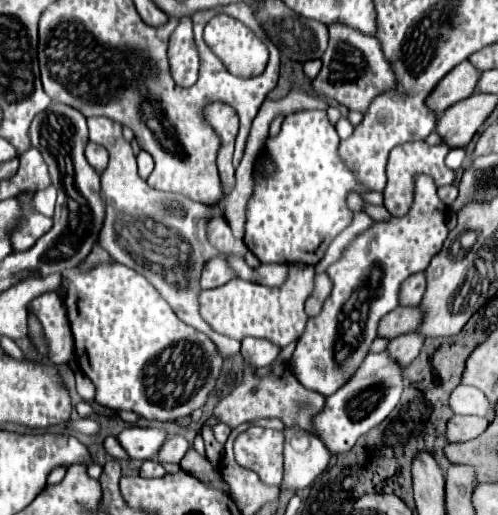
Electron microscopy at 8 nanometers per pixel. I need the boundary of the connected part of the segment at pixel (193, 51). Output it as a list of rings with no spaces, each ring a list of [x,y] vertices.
[[[184,16],[169,39],[171,75],[177,85],[191,87],[199,77],[199,53],[193,39],[192,19]]]

